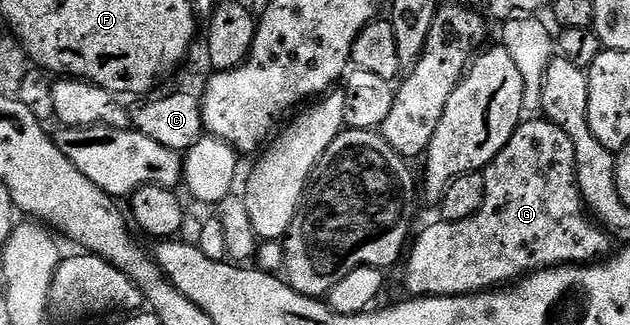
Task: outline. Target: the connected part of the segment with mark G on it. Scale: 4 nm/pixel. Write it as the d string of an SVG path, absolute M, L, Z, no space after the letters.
M546 118L524 119L520 123L518 130L513 134L513 138L509 138L509 142L505 142L505 146L499 151L497 158L493 158L493 162L487 164L482 174L485 178L485 202L481 202L481 210L477 210L477 214L473 214L461 222L443 220L438 222L439 224L431 224L419 237L417 237L418 235L414 237L413 243L405 256L405 261L407 260L407 288L411 291L408 293L412 297L469 296L476 292L486 292L500 286L510 285L512 282L518 282L523 277L530 276L533 272L539 272L542 268L557 268L561 264L590 264L599 262L612 251L612 237L585 211L583 196L579 193L579 180L575 176L575 147L571 141L571 135L567 133L564 125L554 124Z

